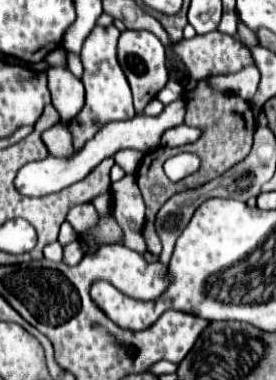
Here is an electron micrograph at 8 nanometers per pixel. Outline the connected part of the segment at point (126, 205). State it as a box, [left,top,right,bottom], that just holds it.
[112,174,146,254]

